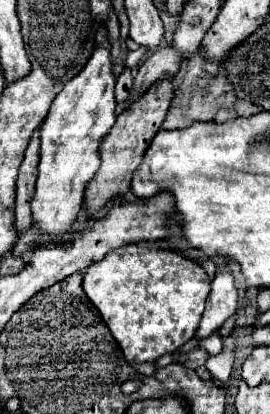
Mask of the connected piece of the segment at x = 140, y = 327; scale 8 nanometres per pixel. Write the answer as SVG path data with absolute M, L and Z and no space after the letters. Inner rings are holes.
M124 245L120 249L110 251L102 261L90 265L84 271L84 291L88 299L94 303L94 307L100 311L114 339L118 341L126 361L144 363L144 361L156 361L166 353L176 353L184 343L188 343L196 335L200 317L204 313L206 297L210 293L210 279L198 263L174 251Z

